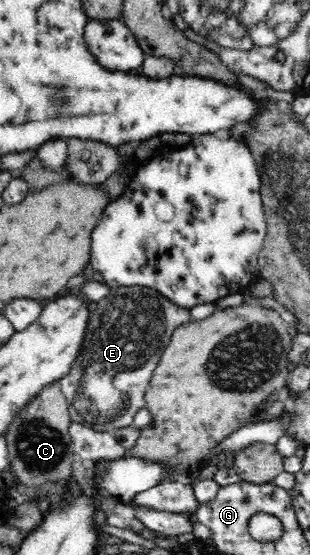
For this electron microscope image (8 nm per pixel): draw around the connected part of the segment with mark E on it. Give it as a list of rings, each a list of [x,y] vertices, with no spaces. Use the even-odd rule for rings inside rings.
[[[135,285],[113,288],[113,293],[97,302],[96,309],[91,313],[92,317],[80,352],[71,369],[57,380],[57,384],[67,400],[73,422],[100,432],[119,430],[131,426],[137,411],[146,407],[144,391],[150,385],[153,370],[157,367],[173,331],[179,325],[192,320],[191,310],[169,301],[154,289]]]

